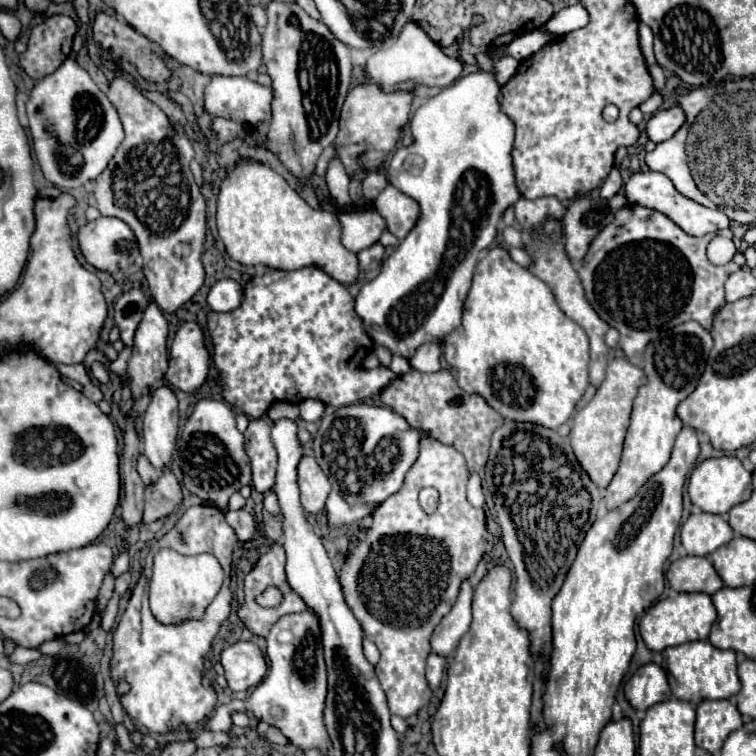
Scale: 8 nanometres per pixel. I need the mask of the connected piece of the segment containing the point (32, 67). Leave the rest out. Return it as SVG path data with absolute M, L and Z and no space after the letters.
M62 14L50 16L34 26L28 40L28 50L20 54L20 66L24 72L34 82L56 72L68 58L68 46L72 46L74 34L76 22Z

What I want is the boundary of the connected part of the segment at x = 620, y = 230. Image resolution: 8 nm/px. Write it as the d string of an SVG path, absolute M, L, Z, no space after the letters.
M626 206L616 214L616 222L606 226L594 240L592 246L578 268L578 276L584 284L586 296L598 316L620 332L620 348L632 364L640 364L646 344L658 334L660 324L678 326L686 320L696 320L704 328L710 330L714 312L726 302L724 300L724 284L728 276L740 266L736 262L728 262L724 266L714 266L706 256L706 246L714 238L714 234L706 234L702 238L686 234L680 226L676 226L668 216L658 210L644 206Z

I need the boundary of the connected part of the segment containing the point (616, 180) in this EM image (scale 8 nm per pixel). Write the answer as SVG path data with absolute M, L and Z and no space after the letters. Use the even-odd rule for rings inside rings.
M614 168L614 170L608 174L608 178L606 178L606 182L604 182L602 190L600 190L600 196L602 196L602 198L612 198L614 194L620 192L620 188L622 188L622 176L620 176L620 170Z

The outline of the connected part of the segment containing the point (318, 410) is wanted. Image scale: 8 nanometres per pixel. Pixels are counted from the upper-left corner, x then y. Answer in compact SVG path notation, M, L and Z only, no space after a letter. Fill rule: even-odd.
M304 400L300 402L298 408L300 408L300 418L304 418L306 422L316 422L324 414L324 404L318 400Z

